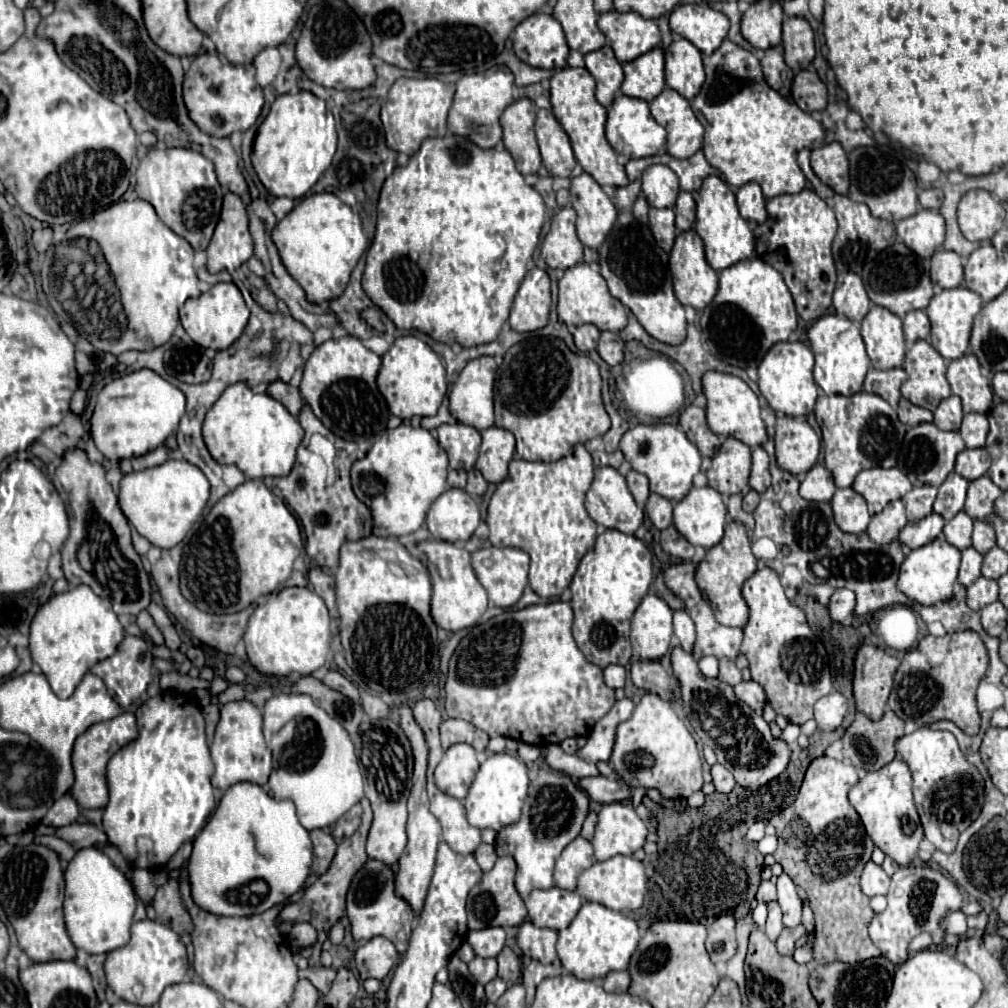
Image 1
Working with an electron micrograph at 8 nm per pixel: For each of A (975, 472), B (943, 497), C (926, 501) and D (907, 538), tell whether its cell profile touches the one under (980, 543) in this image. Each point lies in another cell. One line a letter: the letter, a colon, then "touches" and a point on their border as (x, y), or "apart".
A: apart
B: apart
C: apart
D: apart

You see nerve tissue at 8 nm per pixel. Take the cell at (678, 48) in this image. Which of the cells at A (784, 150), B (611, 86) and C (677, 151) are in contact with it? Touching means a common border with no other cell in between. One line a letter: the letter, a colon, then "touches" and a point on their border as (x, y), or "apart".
A: touches (704, 80)
B: apart
C: touches (678, 92)

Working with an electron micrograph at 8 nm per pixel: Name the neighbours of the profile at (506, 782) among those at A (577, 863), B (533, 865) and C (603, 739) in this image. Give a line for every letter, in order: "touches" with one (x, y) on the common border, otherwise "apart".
A: apart
B: touches (519, 817)
C: apart

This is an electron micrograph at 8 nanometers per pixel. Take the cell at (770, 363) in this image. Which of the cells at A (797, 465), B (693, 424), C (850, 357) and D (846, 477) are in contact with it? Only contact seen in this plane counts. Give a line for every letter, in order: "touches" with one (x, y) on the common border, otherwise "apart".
A: touches (791, 415)
B: apart
C: touches (813, 367)
D: touches (815, 402)

